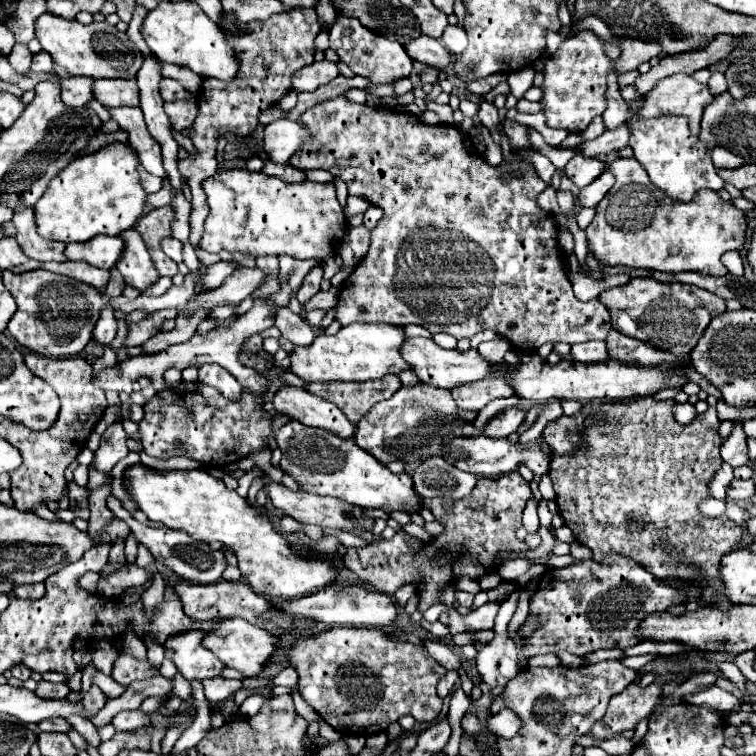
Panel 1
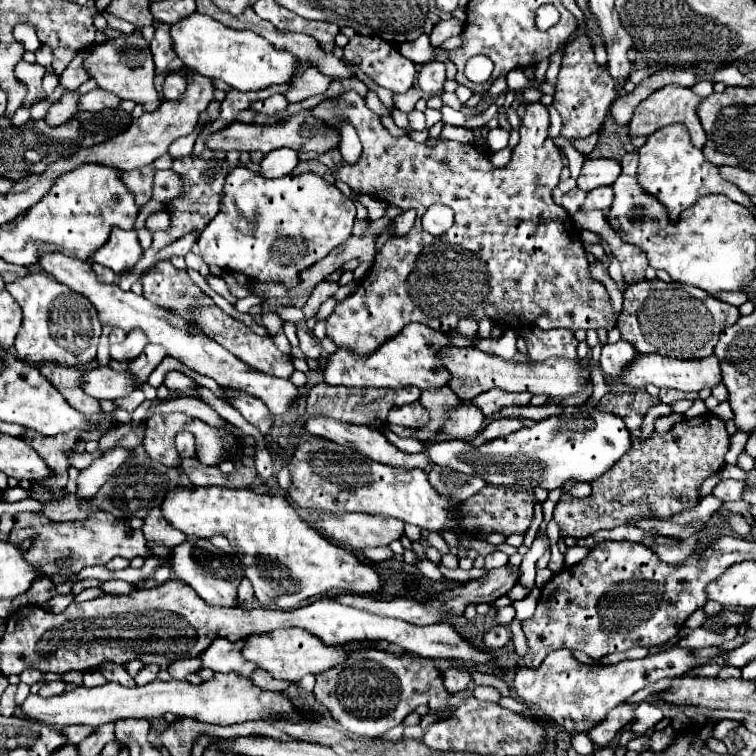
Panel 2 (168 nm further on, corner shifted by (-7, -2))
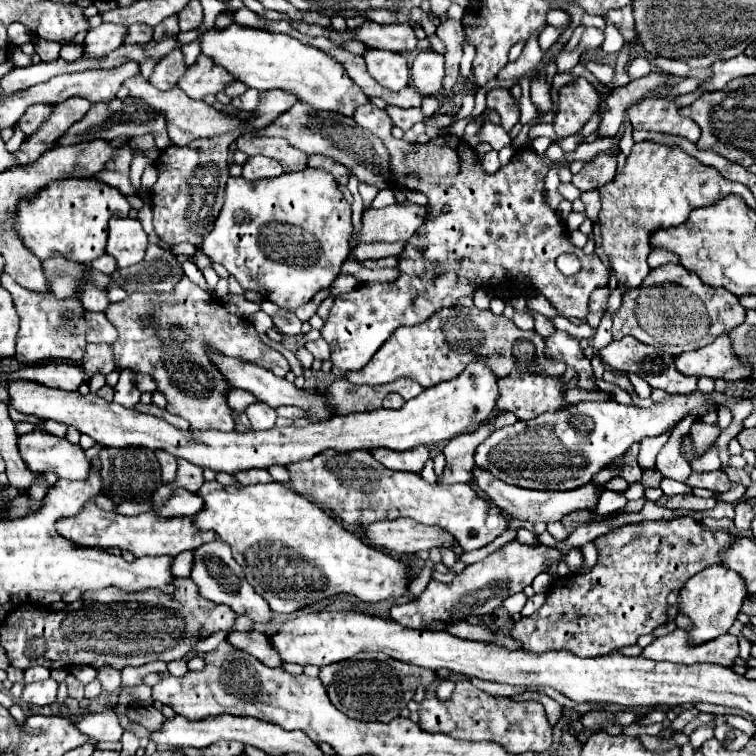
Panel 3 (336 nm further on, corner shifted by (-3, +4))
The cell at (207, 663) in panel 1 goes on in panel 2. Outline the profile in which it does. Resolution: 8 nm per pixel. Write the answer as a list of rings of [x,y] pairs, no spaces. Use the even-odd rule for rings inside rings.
[[[216,639],[202,655],[202,663],[204,667],[210,667],[216,673],[238,673],[238,675],[250,675],[252,671],[260,669],[256,667],[256,663],[248,663],[248,659],[244,659],[242,655],[244,643],[242,641],[228,641],[228,639]]]

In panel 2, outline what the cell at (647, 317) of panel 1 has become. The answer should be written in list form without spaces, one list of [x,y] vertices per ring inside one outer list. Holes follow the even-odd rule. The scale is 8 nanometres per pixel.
[[[660,279],[640,281],[624,291],[624,309],[618,315],[616,327],[624,341],[632,343],[640,353],[658,353],[676,359],[710,357],[718,335],[740,319],[738,307],[728,305],[710,293],[682,283],[664,283]],[[632,307],[638,315],[632,315]]]

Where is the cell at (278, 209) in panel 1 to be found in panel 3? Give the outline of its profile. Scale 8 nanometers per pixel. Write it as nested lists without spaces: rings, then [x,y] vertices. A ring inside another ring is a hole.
[[[304,169],[304,171],[298,171],[298,173],[282,173],[280,177],[270,177],[270,179],[258,179],[258,181],[246,181],[242,175],[240,177],[230,177],[228,183],[226,183],[226,195],[224,195],[224,207],[218,215],[218,219],[214,221],[214,227],[212,231],[202,239],[202,245],[200,245],[200,251],[214,263],[220,263],[226,267],[226,271],[230,275],[234,275],[238,279],[238,283],[244,287],[244,289],[252,289],[252,291],[258,291],[260,295],[264,295],[268,301],[276,303],[278,307],[282,309],[296,309],[300,305],[304,305],[306,301],[310,301],[316,291],[320,291],[322,287],[328,287],[336,275],[340,273],[340,265],[344,263],[344,259],[348,257],[348,233],[352,231],[352,211],[350,211],[350,203],[346,201],[346,197],[342,195],[342,191],[338,189],[338,183],[336,179],[324,171],[324,169]]]

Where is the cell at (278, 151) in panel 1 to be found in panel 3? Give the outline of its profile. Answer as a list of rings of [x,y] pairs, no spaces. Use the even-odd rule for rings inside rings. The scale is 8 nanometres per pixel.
[[[266,155],[250,157],[242,165],[242,175],[248,181],[256,181],[256,179],[264,179],[264,177],[276,177],[280,173],[284,173],[284,167],[280,165],[280,161],[276,161],[274,157],[266,157]]]

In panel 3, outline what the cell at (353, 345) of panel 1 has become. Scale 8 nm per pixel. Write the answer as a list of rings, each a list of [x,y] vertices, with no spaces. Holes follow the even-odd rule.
[[[448,307],[434,313],[428,321],[412,327],[400,327],[396,333],[376,351],[372,361],[356,371],[348,373],[346,379],[356,385],[380,385],[390,383],[400,377],[410,377],[418,381],[422,387],[434,387],[436,383],[450,381],[464,371],[464,367],[476,359],[476,355],[484,355],[496,377],[506,377],[510,371],[518,367],[518,361],[512,353],[514,343],[518,339],[532,341],[536,355],[526,369],[534,375],[544,377],[560,377],[566,371],[566,365],[552,365],[552,361],[544,361],[544,341],[536,331],[520,331],[510,319],[504,315],[494,315],[492,311],[478,311],[476,307]]]

